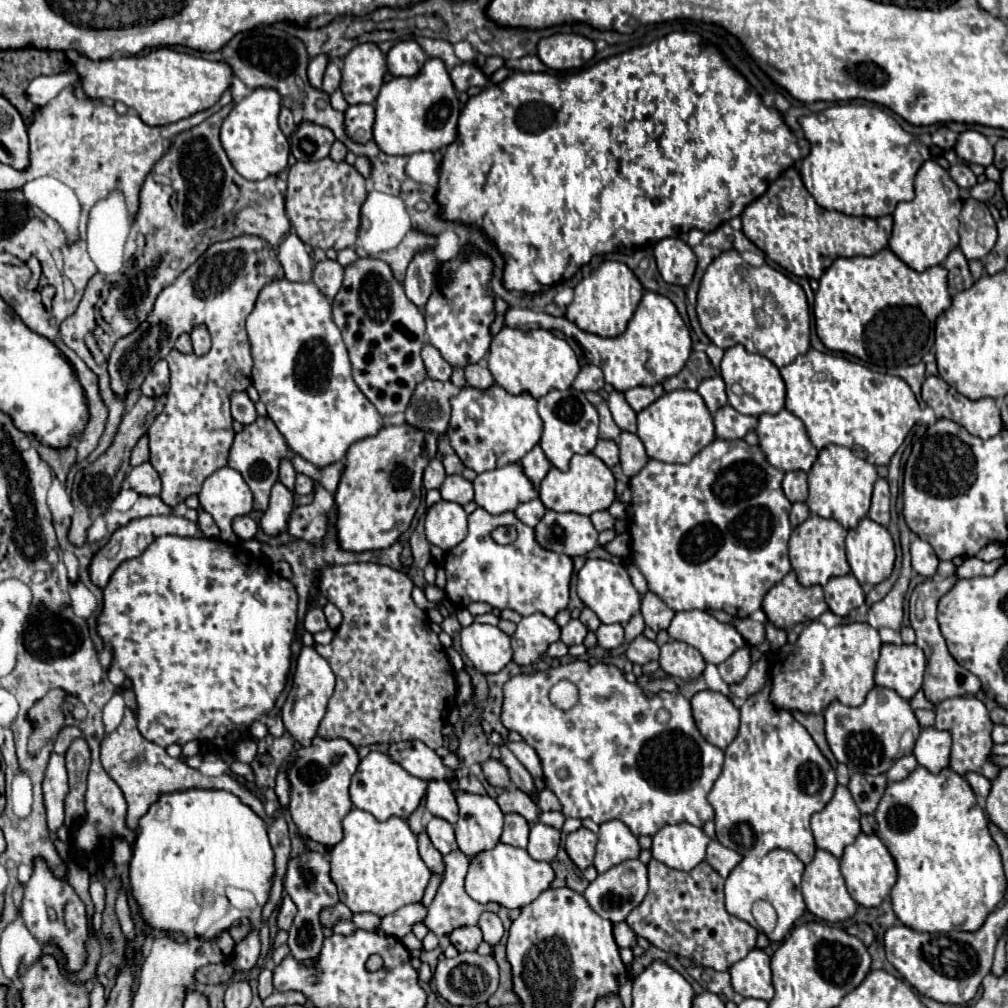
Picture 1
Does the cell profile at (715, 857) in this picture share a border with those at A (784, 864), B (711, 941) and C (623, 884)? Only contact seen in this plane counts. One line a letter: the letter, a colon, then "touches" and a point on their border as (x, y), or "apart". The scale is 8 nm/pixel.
A: touches (734, 867)
B: touches (714, 869)
C: apart

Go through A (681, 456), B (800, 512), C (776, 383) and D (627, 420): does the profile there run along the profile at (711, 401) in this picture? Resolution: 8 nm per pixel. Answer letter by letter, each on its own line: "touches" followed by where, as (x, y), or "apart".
A: touches (704, 402)
B: apart
C: touches (724, 387)
D: apart

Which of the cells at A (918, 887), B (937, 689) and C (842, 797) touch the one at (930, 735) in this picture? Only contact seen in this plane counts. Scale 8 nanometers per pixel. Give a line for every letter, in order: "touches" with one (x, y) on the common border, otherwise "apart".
A: touches (932, 771)
B: apart
C: apart

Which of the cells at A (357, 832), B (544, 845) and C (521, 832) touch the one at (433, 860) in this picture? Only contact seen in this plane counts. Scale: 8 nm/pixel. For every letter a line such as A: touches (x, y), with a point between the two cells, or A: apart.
A: touches (421, 856)
B: apart
C: apart

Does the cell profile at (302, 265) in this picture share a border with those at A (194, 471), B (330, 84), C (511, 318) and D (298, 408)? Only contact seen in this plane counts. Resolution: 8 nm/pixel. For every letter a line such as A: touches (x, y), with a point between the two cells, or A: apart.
A: touches (280, 263)
B: apart
C: apart
D: touches (296, 281)

